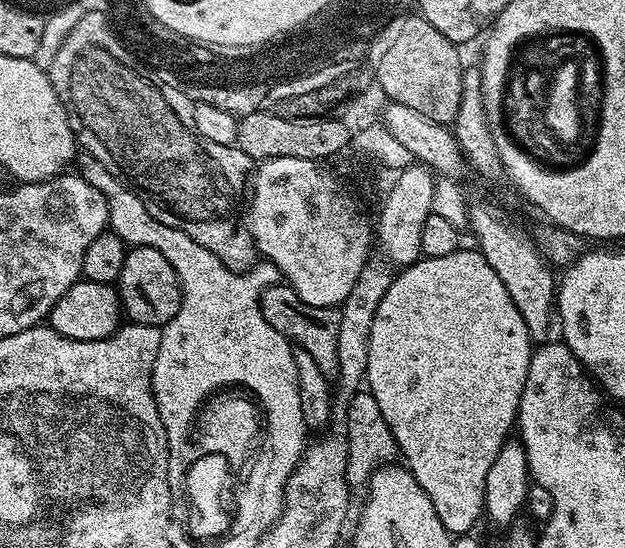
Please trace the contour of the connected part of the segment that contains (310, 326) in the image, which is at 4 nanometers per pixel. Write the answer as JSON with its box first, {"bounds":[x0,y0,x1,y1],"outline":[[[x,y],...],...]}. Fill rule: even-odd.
{"bounds":[261,282,341,377],"outline":[[[278,282],[270,286],[262,287],[261,309],[263,318],[267,318],[270,326],[275,326],[279,334],[283,334],[297,348],[302,348],[315,358],[315,366],[323,370],[323,374],[332,377],[337,371],[337,359],[339,358],[339,322],[341,313],[337,308],[320,308],[319,306],[307,306],[299,294],[284,282]]]}

